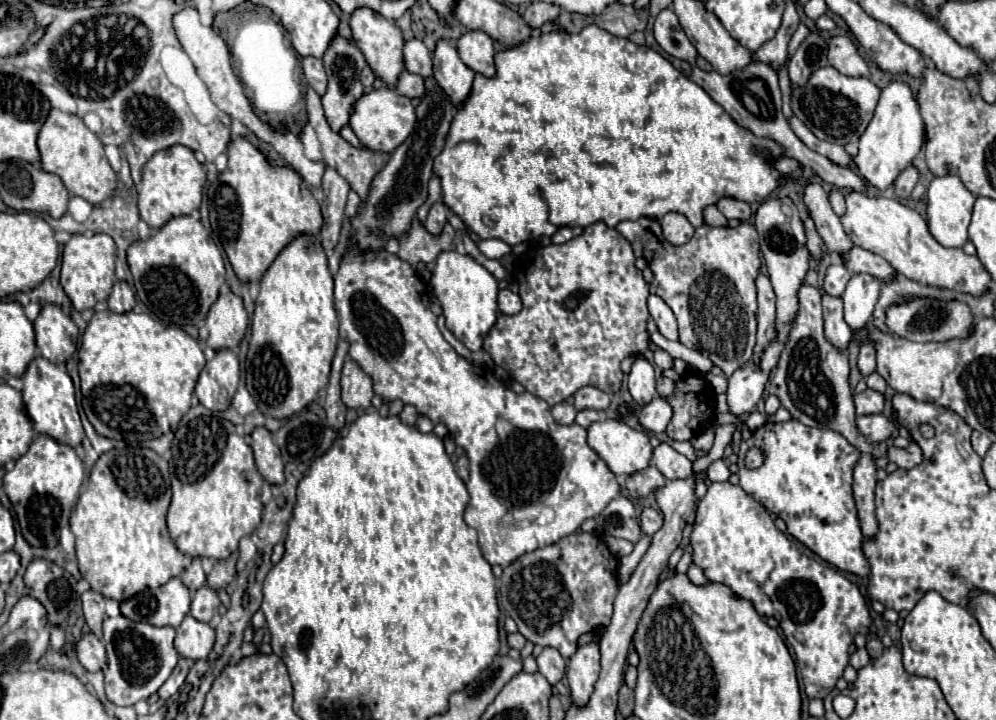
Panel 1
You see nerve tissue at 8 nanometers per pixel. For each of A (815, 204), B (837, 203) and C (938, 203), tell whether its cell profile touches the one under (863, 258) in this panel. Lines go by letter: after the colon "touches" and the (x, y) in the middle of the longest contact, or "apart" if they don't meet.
A: touches (845, 251)
B: apart
C: apart

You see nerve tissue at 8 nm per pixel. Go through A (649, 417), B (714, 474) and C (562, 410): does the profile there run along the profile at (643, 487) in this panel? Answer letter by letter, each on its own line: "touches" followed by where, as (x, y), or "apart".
A: apart
B: apart
C: apart

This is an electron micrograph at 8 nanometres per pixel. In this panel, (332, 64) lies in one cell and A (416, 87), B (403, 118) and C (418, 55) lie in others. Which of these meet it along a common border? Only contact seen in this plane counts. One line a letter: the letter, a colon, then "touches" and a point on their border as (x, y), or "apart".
A: apart
B: touches (352, 106)
C: apart

